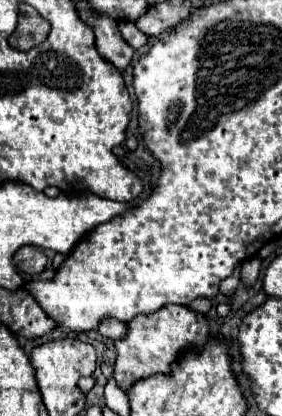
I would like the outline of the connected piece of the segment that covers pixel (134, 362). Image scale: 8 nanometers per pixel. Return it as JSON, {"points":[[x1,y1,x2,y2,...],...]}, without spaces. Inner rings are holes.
{"points":[[166,304,164,308,160,308,160,312,148,316,134,316,126,326,126,336,114,340,114,346,118,350,114,378,124,392,128,392,140,378,148,378,152,374,170,374,170,364,176,362,186,350,202,348,208,342,206,318,178,304]]}

